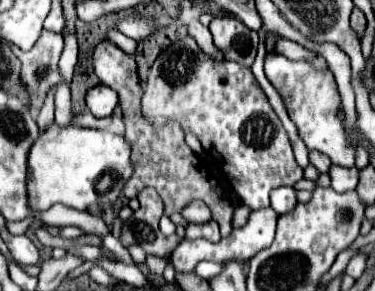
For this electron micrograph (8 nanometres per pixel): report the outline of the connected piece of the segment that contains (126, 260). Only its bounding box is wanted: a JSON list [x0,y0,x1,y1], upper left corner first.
[104,234,134,264]

